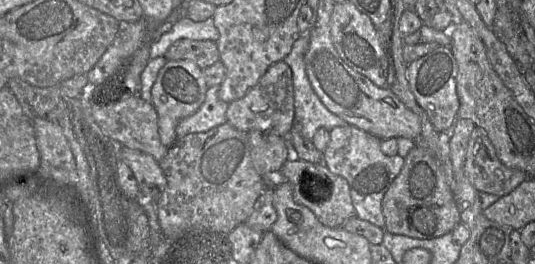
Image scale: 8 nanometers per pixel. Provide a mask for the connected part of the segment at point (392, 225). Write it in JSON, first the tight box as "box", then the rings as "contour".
{"box":[382,145,461,239],"contour":[[[415,145],[404,159],[404,166],[382,199],[384,230],[417,239],[434,239],[453,232],[461,223],[460,213],[438,158]]]}

